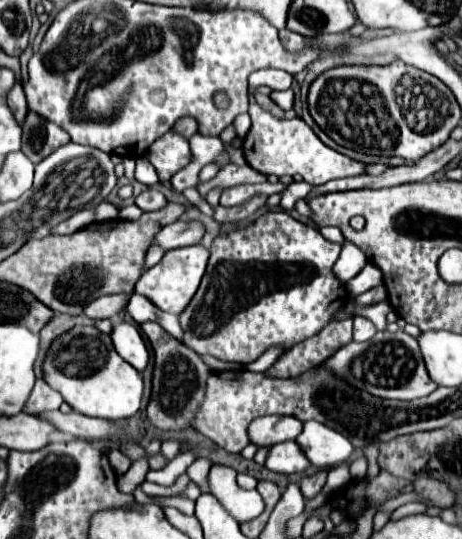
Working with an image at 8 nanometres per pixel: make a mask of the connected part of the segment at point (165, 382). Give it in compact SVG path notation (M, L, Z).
M144 323L144 335L148 337L154 351L154 373L152 373L152 395L146 407L148 421L162 431L192 427L192 413L200 409L204 401L204 385L212 369L202 361L202 357L168 335L158 323Z

